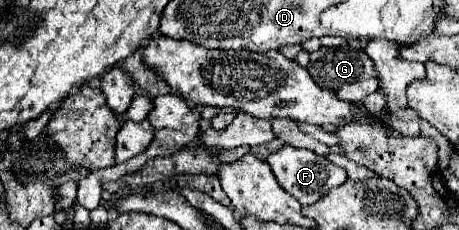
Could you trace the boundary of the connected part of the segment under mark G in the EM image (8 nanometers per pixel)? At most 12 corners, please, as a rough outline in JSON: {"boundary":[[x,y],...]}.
{"boundary":[[319,47],[309,75],[341,101],[377,91],[363,49]]}

